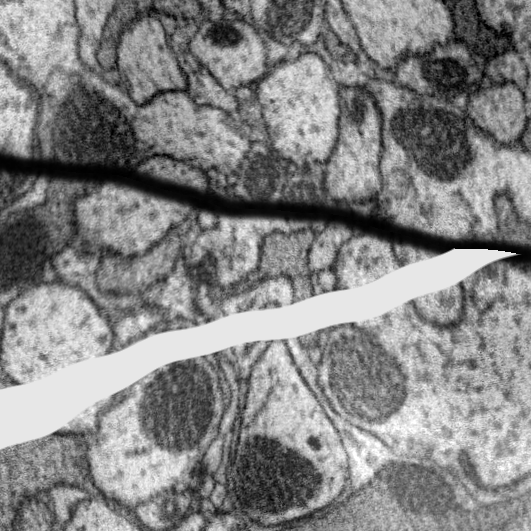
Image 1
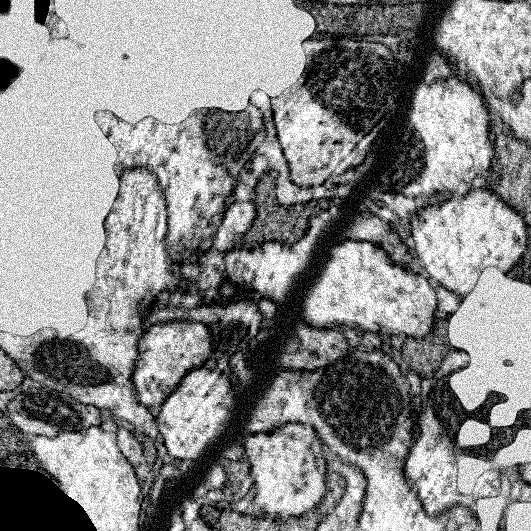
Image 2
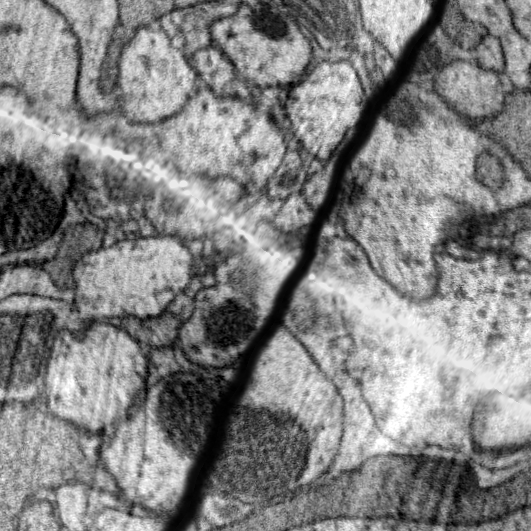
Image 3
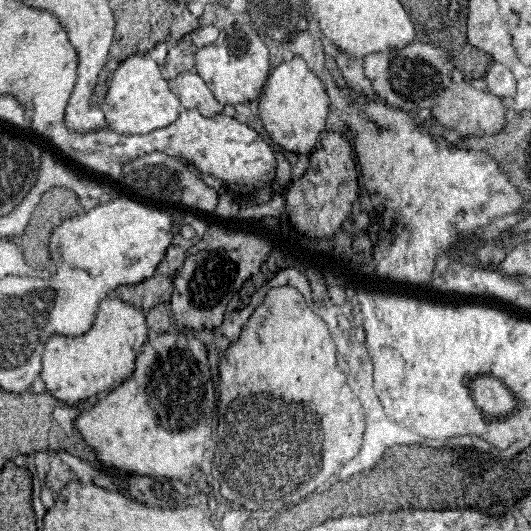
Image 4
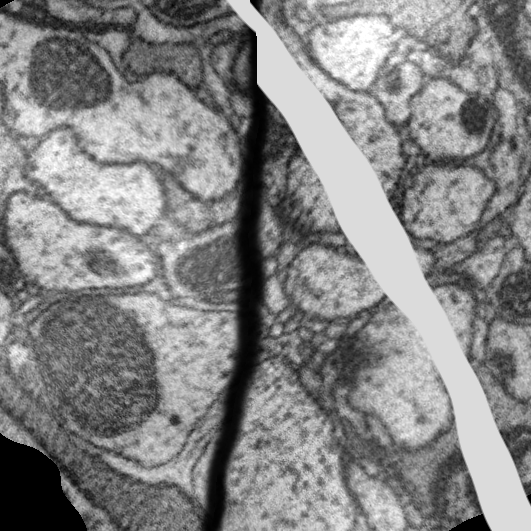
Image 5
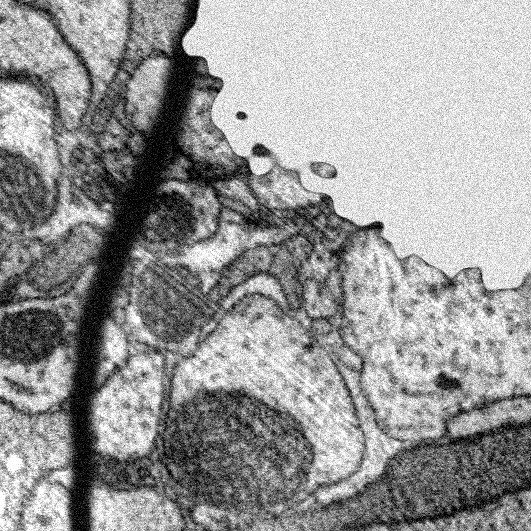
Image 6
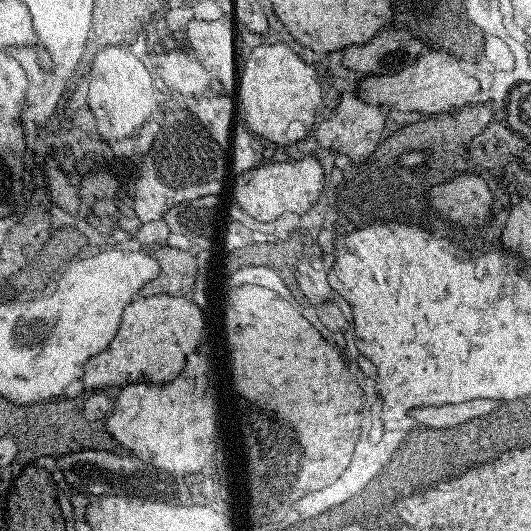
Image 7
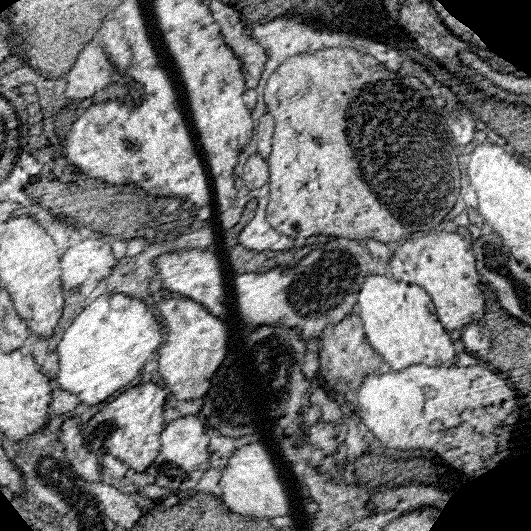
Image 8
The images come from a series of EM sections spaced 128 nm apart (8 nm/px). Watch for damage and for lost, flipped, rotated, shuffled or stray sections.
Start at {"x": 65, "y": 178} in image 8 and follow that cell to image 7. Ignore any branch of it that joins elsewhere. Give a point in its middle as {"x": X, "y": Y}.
{"x": 506, "y": 154}

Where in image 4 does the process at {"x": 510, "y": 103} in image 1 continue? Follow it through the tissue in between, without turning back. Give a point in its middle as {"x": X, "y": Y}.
{"x": 467, "y": 112}

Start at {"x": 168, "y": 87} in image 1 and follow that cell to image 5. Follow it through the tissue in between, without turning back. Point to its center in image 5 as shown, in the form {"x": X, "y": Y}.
{"x": 346, "y": 50}

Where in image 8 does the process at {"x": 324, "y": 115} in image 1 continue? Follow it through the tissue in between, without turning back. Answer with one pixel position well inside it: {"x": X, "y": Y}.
{"x": 104, "y": 350}

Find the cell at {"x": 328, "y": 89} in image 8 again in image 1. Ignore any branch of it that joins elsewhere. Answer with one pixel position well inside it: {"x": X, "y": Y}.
{"x": 289, "y": 462}

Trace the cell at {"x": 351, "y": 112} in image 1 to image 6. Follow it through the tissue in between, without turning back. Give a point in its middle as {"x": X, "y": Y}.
{"x": 286, "y": 179}

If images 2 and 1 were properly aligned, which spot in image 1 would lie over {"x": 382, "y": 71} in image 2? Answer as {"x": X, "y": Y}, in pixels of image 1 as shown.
{"x": 254, "y": 500}

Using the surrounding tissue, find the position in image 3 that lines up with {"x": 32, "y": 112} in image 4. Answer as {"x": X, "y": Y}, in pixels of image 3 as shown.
{"x": 34, "y": 108}

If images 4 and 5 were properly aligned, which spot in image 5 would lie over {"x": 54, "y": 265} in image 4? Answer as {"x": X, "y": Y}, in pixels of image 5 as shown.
{"x": 141, "y": 93}

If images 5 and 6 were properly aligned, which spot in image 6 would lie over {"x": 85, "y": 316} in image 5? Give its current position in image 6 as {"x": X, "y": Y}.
{"x": 193, "y": 437}

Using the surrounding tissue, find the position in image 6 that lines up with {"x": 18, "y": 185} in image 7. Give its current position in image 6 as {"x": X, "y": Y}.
{"x": 38, "y": 191}

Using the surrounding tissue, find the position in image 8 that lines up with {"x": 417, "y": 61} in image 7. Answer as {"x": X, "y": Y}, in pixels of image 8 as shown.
{"x": 5, "y": 269}

